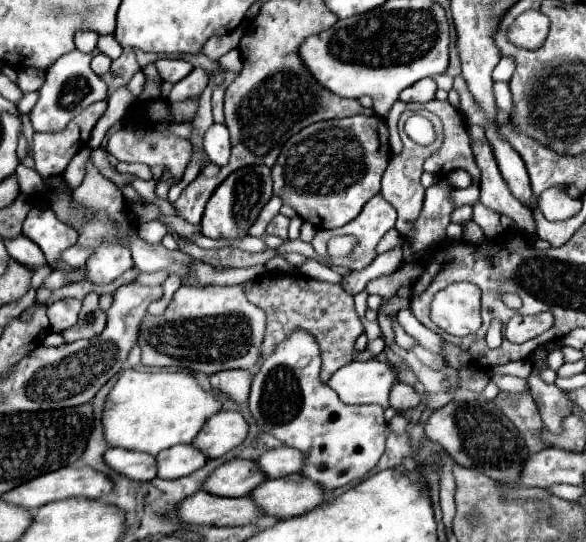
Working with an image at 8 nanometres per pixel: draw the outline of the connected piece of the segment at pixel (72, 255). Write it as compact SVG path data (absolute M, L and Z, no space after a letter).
M71 246L71 248L67 248L65 252L61 252L59 260L61 260L63 264L67 264L67 266L83 266L83 262L89 258L87 254L89 254L89 252L83 250L83 248L79 248L79 246Z

